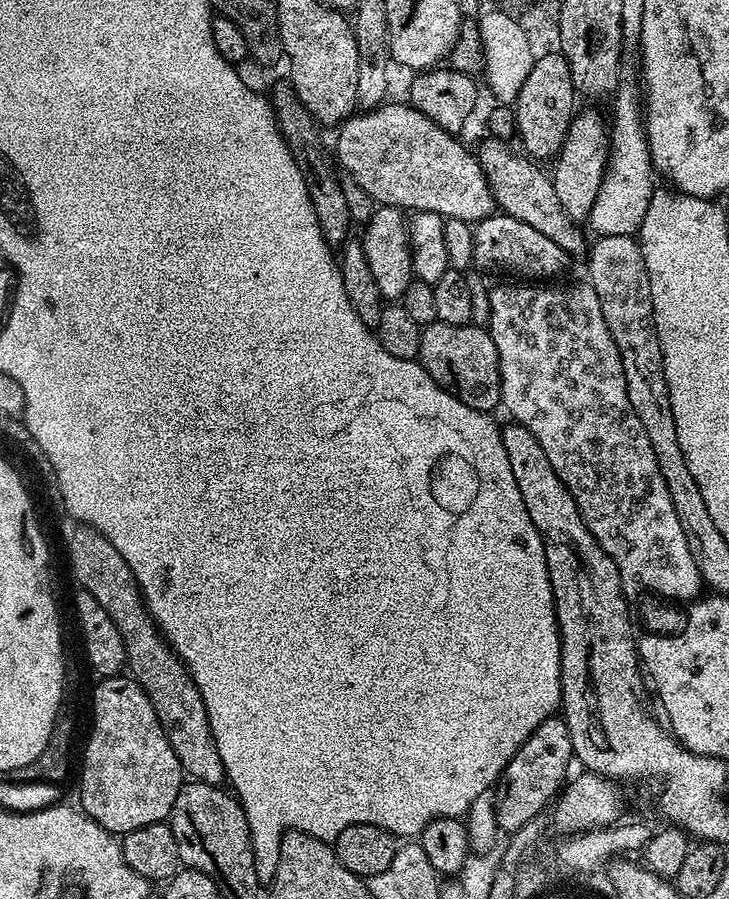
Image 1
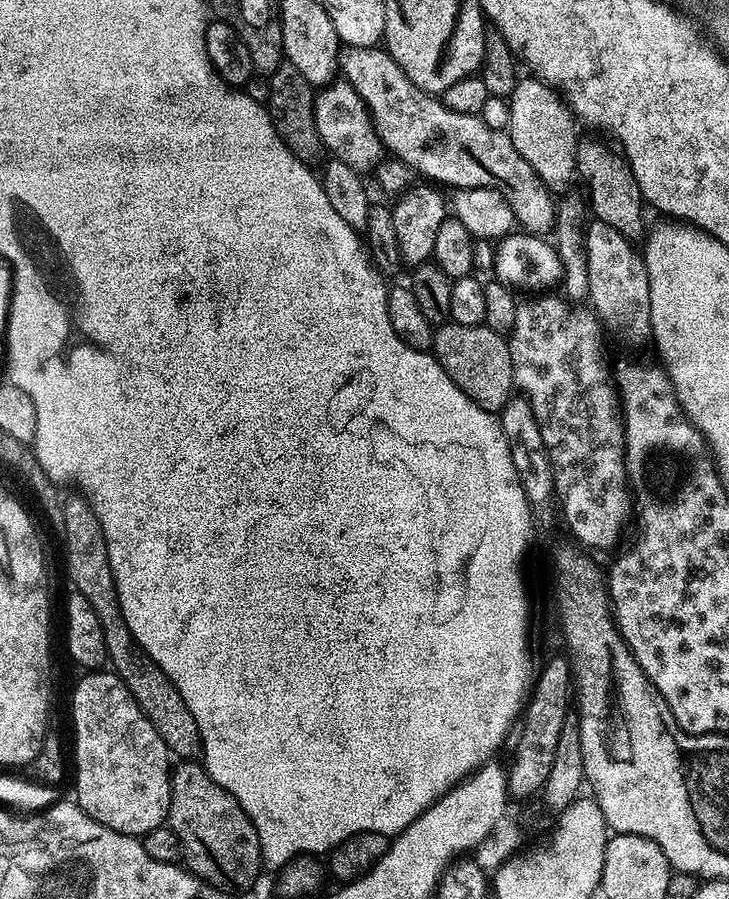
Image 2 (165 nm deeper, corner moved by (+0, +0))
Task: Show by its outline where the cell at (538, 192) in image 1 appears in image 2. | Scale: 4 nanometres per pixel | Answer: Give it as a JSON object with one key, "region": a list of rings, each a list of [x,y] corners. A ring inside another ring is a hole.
{"region":[[[345,47],[338,61],[339,71],[343,79],[347,80],[350,86],[364,100],[368,107],[368,115],[372,118],[372,125],[376,127],[376,133],[380,135],[381,145],[388,148],[395,159],[408,165],[410,169],[421,172],[423,179],[428,182],[435,182],[437,185],[453,184],[453,189],[464,188],[493,188],[505,196],[506,202],[510,204],[516,216],[516,223],[523,231],[533,234],[548,234],[553,231],[558,219],[558,207],[554,201],[553,193],[538,178],[534,166],[514,150],[514,142],[508,137],[507,131],[492,129],[481,120],[480,116],[470,114],[458,114],[450,110],[443,102],[443,99],[424,92],[394,62],[394,58],[383,47],[374,48],[350,48]]]}

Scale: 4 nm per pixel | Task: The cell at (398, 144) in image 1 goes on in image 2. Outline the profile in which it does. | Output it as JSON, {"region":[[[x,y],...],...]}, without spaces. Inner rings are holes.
{"region":[[[343,78],[333,79],[323,85],[314,96],[314,122],[318,126],[320,143],[328,148],[333,157],[349,164],[357,170],[371,169],[381,159],[382,145],[376,127],[372,125],[372,118],[368,115],[368,107],[364,100],[356,93],[354,86],[350,86]]]}

